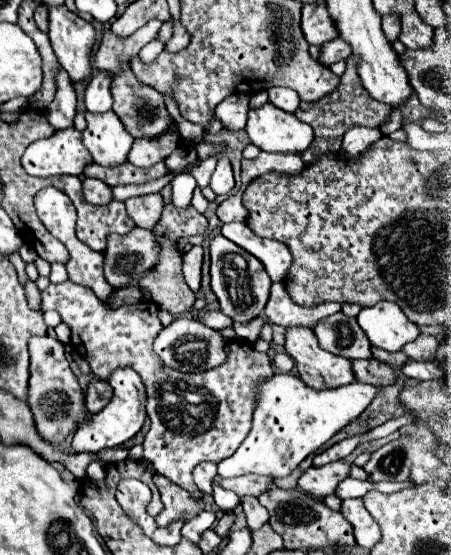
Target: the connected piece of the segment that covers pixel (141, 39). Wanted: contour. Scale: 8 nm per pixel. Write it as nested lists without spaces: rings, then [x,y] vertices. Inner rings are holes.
[[[151,20],[149,24],[145,24],[143,28],[139,28],[135,34],[127,38],[113,36],[111,30],[105,30],[99,50],[95,54],[95,66],[101,70],[123,72],[123,66],[131,64],[131,60],[139,54],[139,50],[157,36],[159,28],[161,28],[161,22]]]

